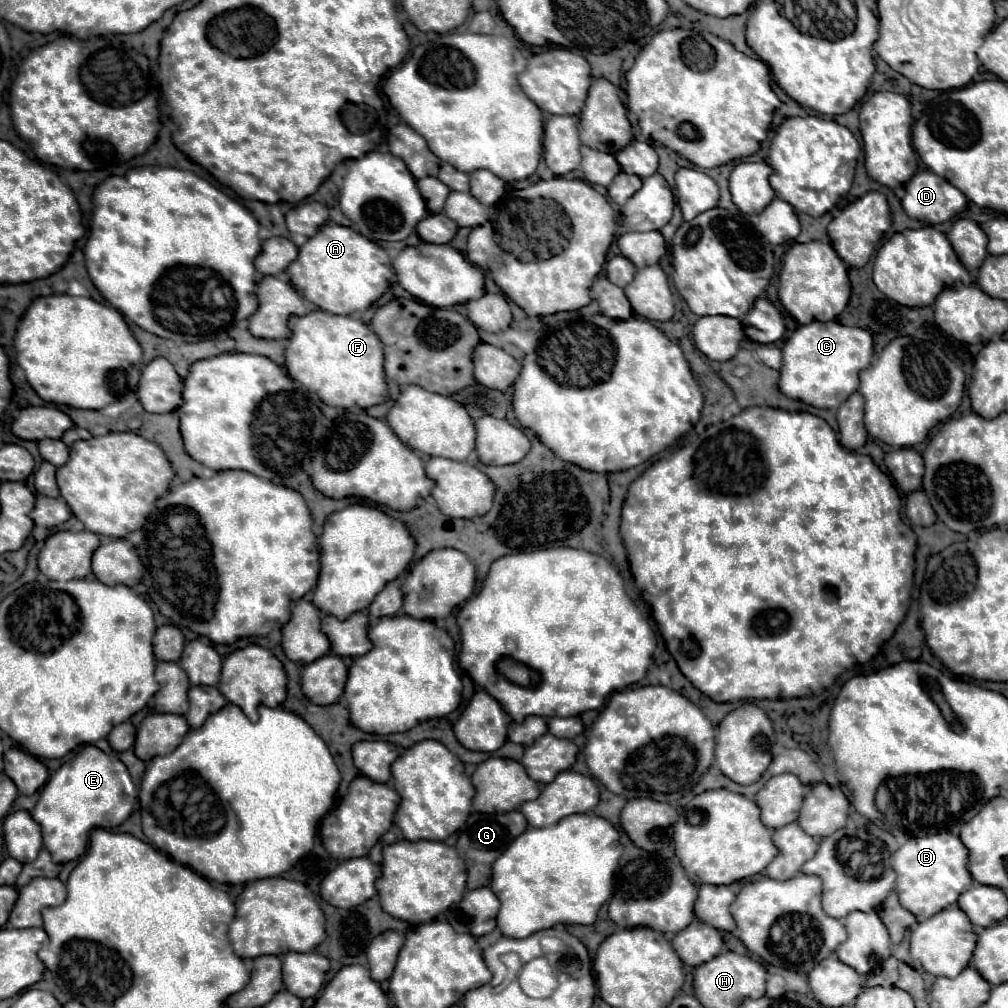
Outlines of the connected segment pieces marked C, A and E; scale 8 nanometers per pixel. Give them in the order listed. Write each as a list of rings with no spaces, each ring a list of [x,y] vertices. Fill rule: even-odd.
[[[837,320],[800,325],[782,347],[784,361],[778,381],[780,393],[790,399],[800,399],[812,407],[840,407],[840,403],[858,389],[858,375],[870,365],[872,351],[872,335],[860,327],[846,327]]]
[[[328,223],[300,247],[298,257],[288,265],[286,273],[296,291],[322,311],[334,315],[352,315],[368,309],[382,297],[388,287],[388,277],[392,277],[392,265],[382,247],[352,227]]]
[[[84,744],[74,759],[64,763],[40,791],[40,799],[32,811],[32,817],[42,827],[44,847],[50,851],[54,863],[74,861],[84,855],[88,835],[94,827],[116,827],[124,823],[135,809],[138,794],[136,786],[129,774],[128,777],[118,777],[112,762],[122,761],[94,745]]]

